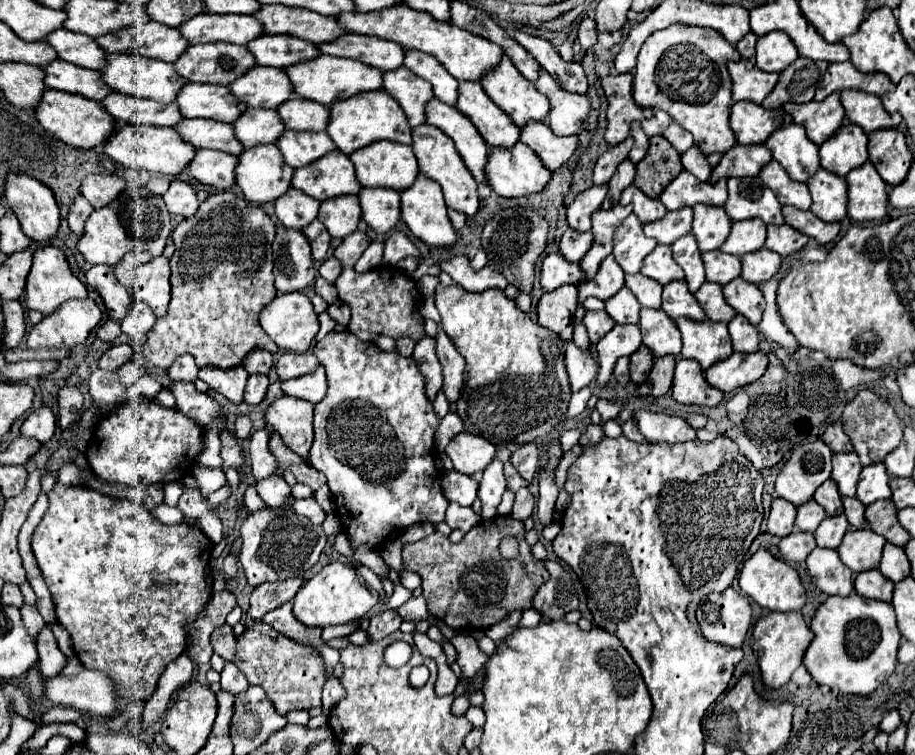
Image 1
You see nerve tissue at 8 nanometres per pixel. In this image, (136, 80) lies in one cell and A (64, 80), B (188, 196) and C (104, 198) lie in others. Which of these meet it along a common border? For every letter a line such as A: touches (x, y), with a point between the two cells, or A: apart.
A: touches (105, 81)
B: apart
C: apart

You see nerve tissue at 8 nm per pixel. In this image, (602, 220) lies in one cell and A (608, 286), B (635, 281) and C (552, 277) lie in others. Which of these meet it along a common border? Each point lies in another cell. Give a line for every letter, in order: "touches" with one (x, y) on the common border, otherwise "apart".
A: touches (598, 269)
B: apart
C: touches (582, 271)

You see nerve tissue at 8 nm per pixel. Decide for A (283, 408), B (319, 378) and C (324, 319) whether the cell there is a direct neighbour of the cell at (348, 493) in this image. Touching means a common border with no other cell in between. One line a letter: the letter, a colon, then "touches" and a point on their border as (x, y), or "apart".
A: touches (313, 433)
B: touches (326, 384)
C: touches (324, 336)

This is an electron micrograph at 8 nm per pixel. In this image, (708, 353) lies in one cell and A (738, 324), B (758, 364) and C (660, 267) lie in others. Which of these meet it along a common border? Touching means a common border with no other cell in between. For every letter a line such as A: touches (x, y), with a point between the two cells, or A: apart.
A: touches (730, 338)
B: touches (719, 360)
C: apart

